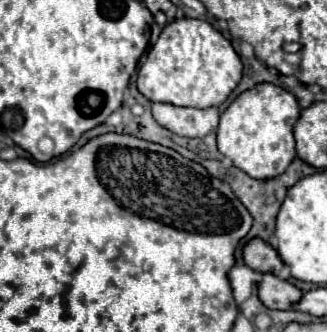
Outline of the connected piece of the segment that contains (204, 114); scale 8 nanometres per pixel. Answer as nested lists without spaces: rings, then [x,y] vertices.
[[[153,104],[153,118],[173,134],[187,138],[203,138],[219,124],[217,108],[179,108],[173,104]]]

